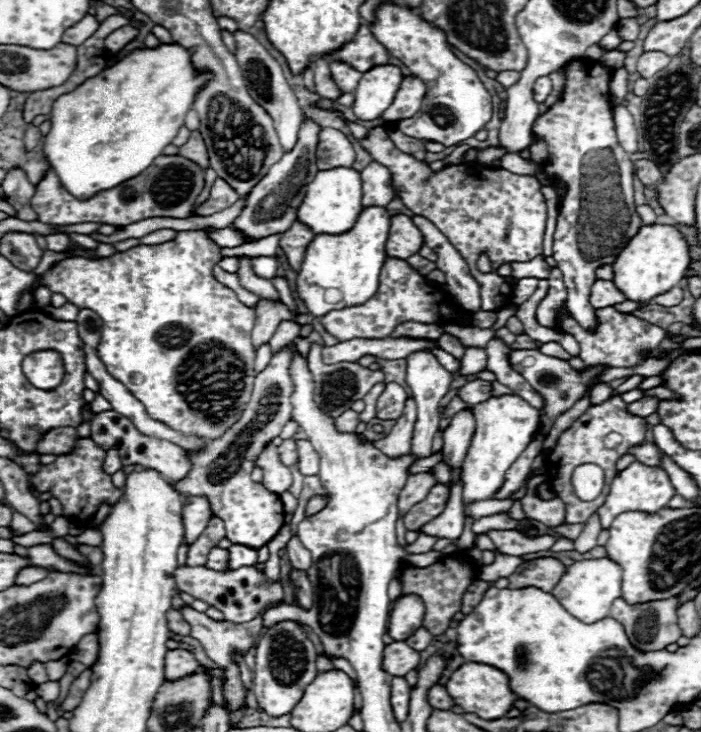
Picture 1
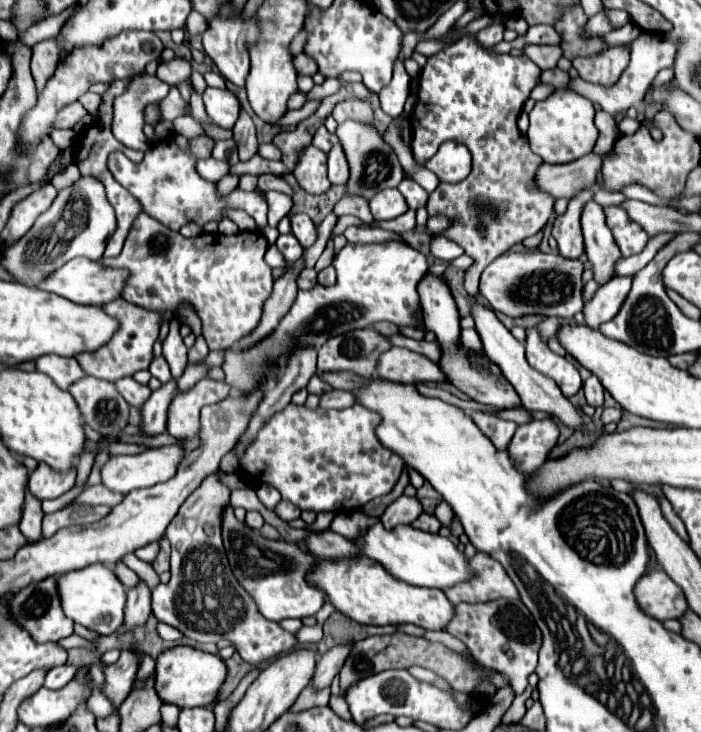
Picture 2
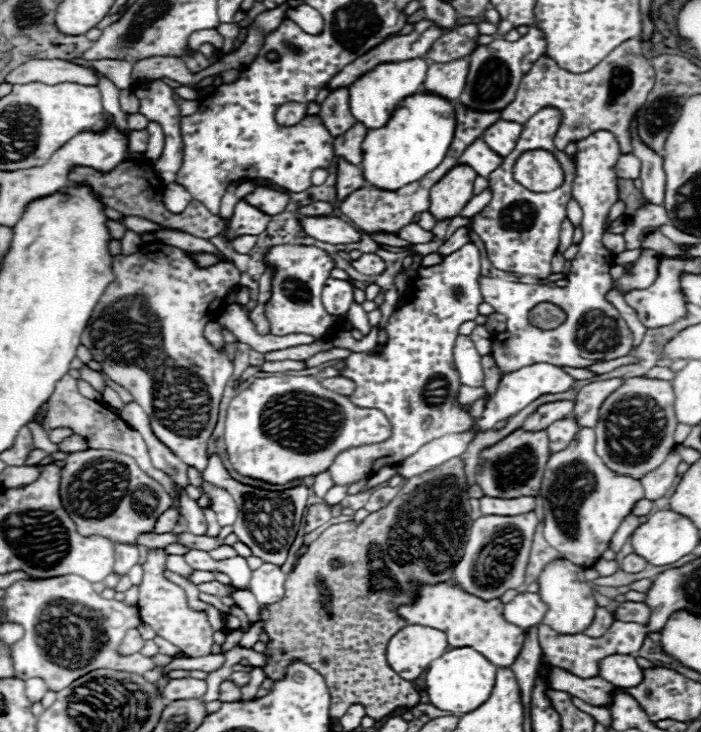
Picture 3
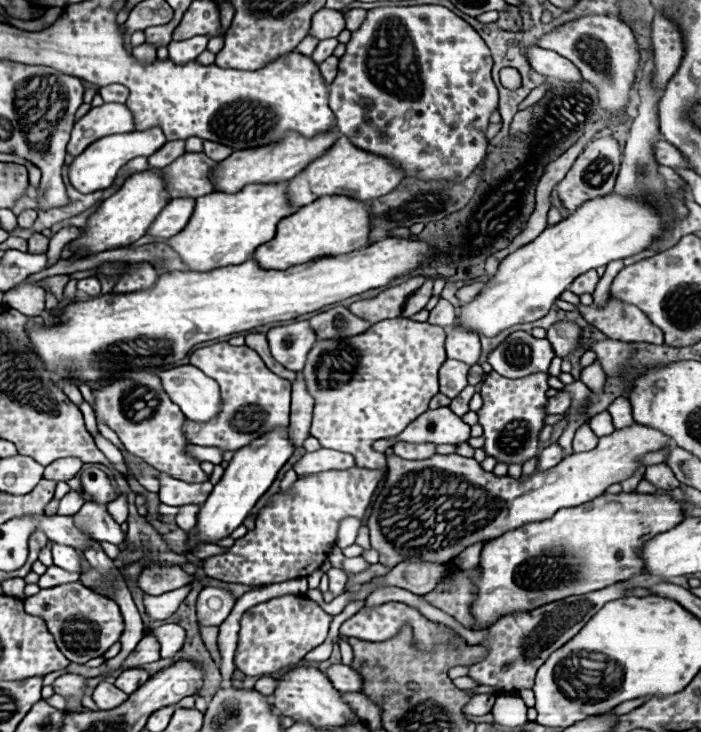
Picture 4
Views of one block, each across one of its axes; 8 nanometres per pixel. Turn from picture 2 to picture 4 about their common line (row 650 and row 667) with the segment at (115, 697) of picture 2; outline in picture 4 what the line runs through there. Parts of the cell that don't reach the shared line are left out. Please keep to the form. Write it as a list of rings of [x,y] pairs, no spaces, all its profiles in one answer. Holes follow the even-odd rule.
[[[144,636],[138,646],[134,648],[134,652],[128,654],[128,658],[124,660],[122,668],[128,670],[128,668],[138,668],[142,664],[148,664],[148,662],[156,662],[160,658],[160,646],[156,642],[154,636]]]

